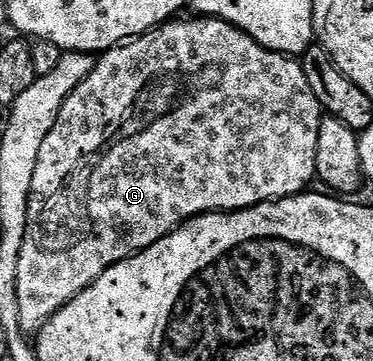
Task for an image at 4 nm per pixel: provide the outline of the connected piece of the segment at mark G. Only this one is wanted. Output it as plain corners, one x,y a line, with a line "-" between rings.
176,17
168,22
161,23
159,26
154,27
153,30
146,31
143,35
137,35
134,39
128,39
127,42
111,48
110,51
102,52
98,56
93,73
89,73
89,77
85,77
85,81
81,81
81,85
77,85
77,89
73,89
71,96
61,105
57,121
53,125
53,129
49,129
49,137
45,137
45,142
41,145
41,153
37,153
33,185
27,198
27,224
25,225
25,239
21,245
21,261
17,264
16,283
19,328
24,333
30,333
30,331
31,333
37,333
51,316
60,311
69,301
78,297
86,287
93,285
93,281
97,281
97,277
101,277
101,273
105,273
110,267
121,262
122,259
127,259
131,255
137,254
138,251
149,249
149,245
153,245
158,239
163,239
170,231
174,231
175,228
180,227
187,220
194,219
196,215
210,215
216,211
244,211
245,208
255,207
259,203
269,203
277,199
290,199
293,195
304,194
310,188
307,186
313,183
315,179
315,162
317,161
317,137
319,136
321,121
325,118
325,112
317,101
317,97
313,97
313,89
309,89
309,81
305,78
305,69
302,62
290,55
282,55
279,51
265,49
260,43
253,41
253,37
249,37
244,31
229,25
223,19
183,18

